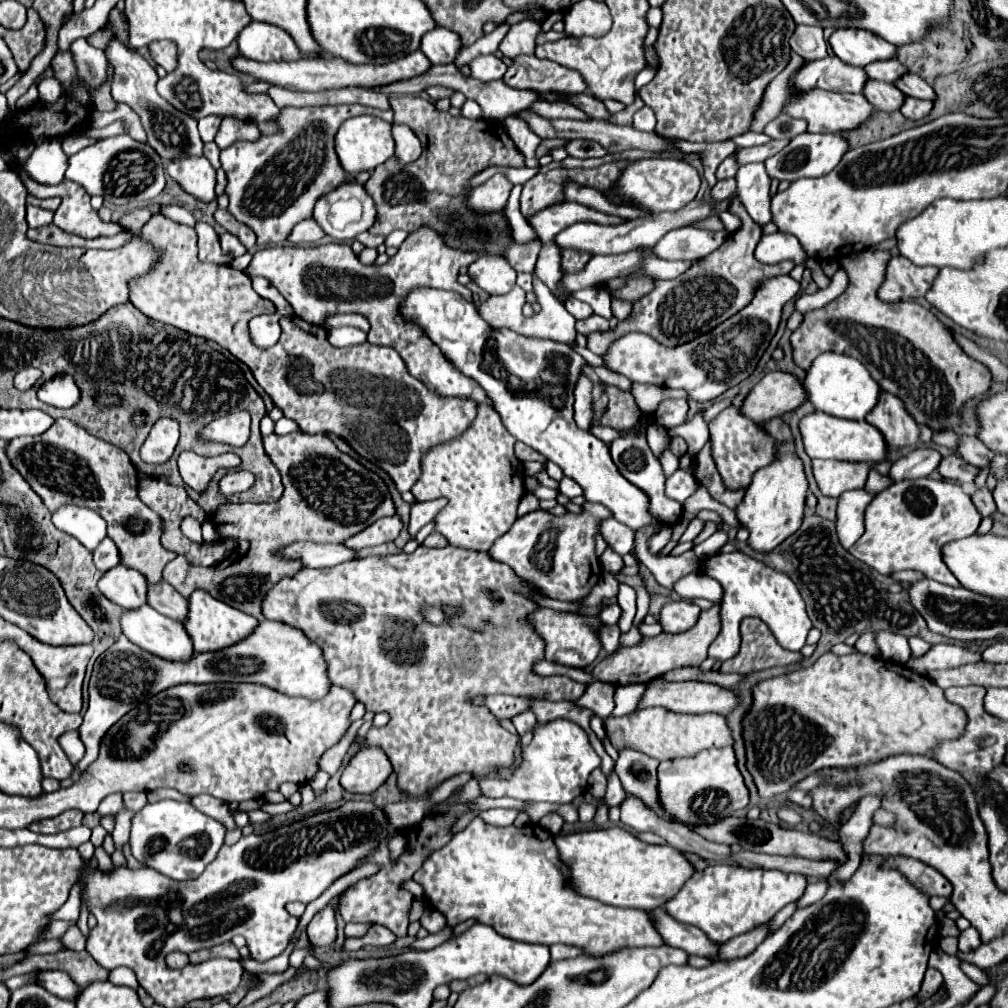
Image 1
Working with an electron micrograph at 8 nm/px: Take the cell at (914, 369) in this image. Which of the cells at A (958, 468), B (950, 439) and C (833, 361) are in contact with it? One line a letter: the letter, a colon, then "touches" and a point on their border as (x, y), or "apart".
A: apart
B: touches (943, 429)
C: touches (851, 357)

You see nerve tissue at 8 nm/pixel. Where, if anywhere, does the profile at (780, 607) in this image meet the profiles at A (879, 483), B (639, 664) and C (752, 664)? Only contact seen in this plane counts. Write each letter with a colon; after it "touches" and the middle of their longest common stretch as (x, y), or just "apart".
A: apart
B: touches (719, 630)
C: touches (767, 627)

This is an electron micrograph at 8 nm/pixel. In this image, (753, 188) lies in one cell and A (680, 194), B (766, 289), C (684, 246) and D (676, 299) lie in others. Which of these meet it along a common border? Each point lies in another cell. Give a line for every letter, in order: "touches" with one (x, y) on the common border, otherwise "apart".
A: apart
B: apart
C: apart
D: touches (747, 212)

